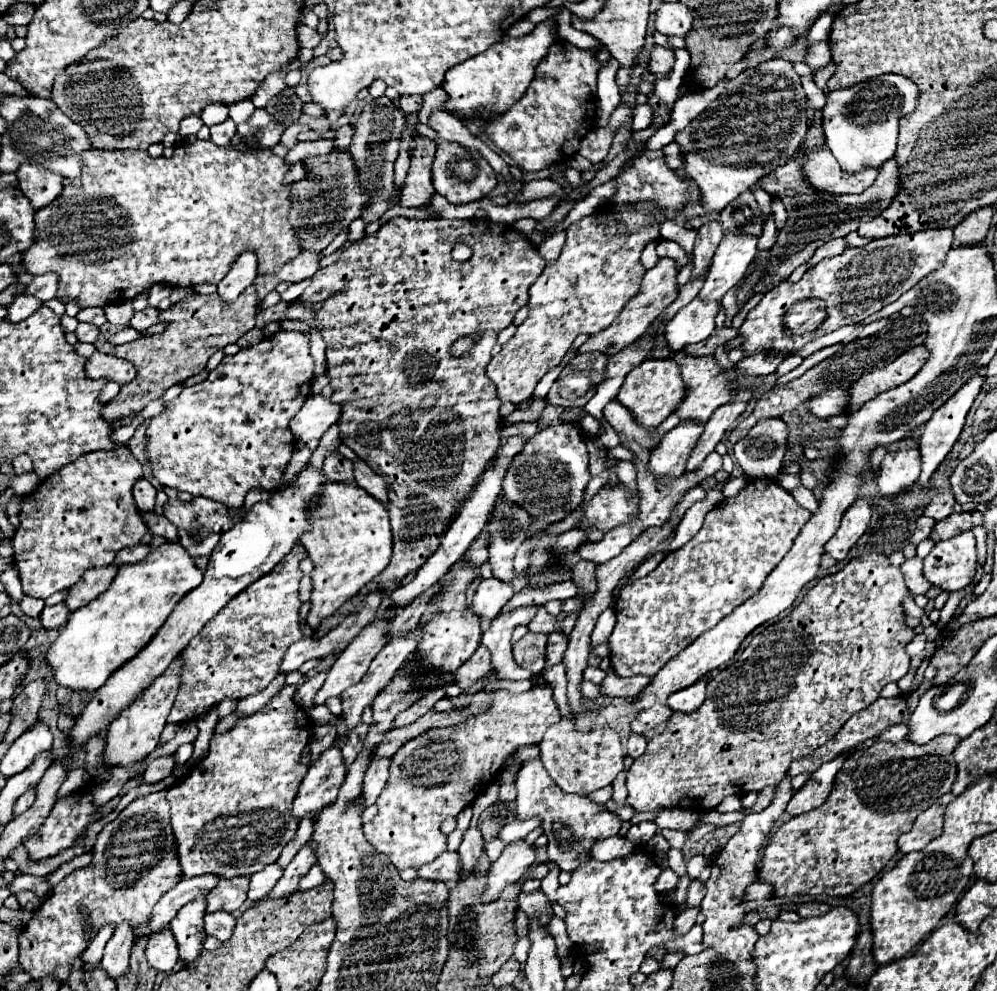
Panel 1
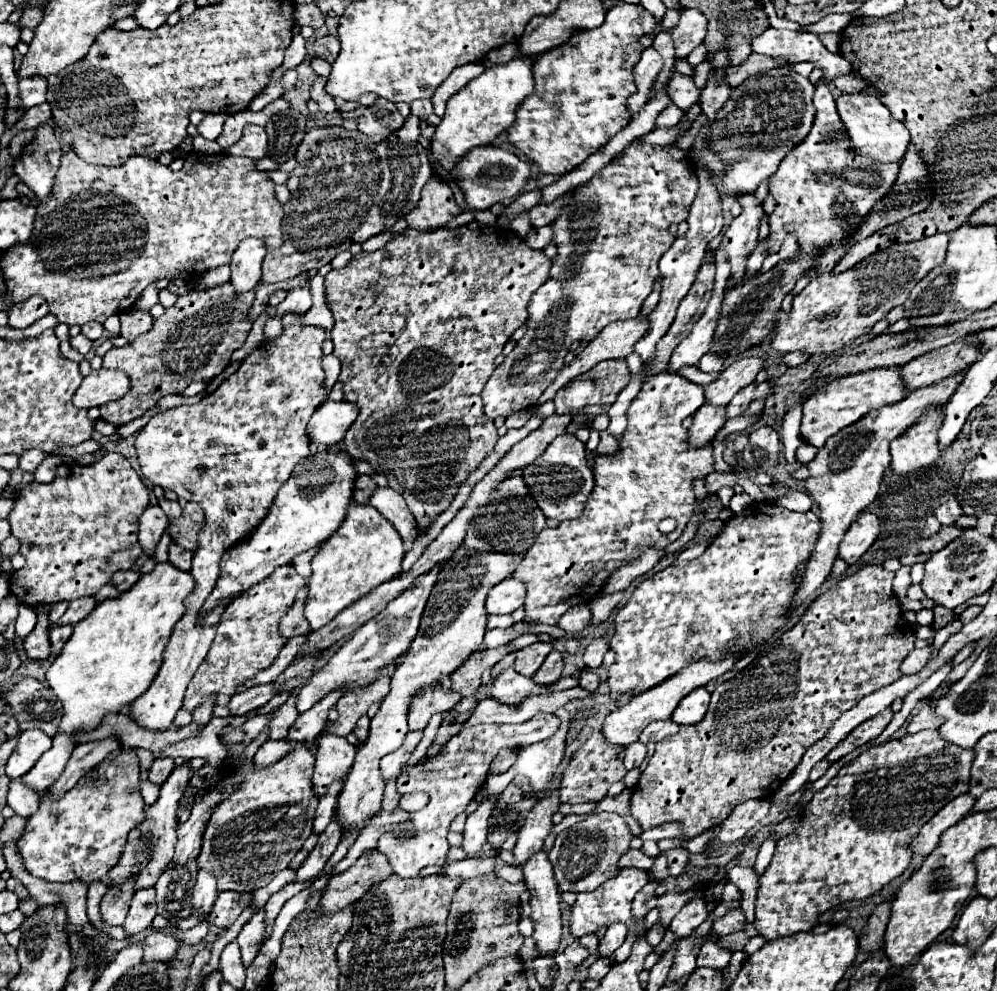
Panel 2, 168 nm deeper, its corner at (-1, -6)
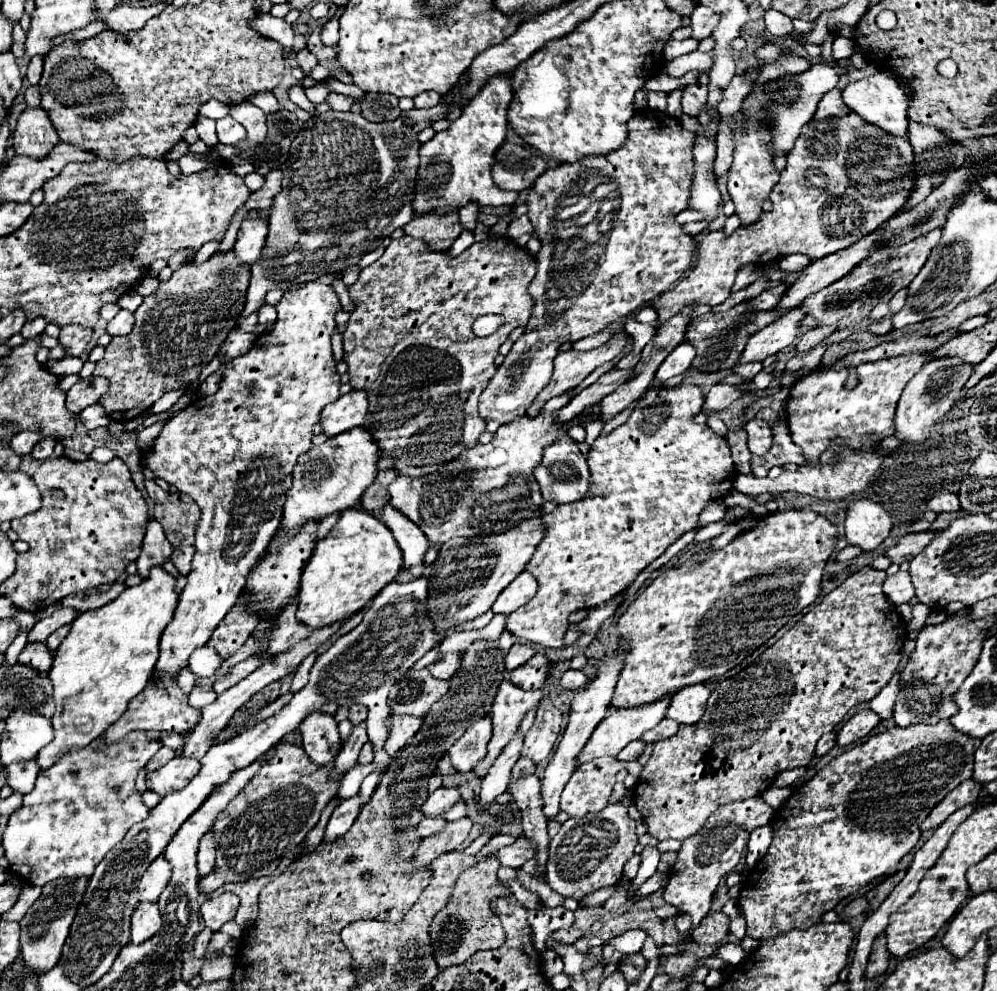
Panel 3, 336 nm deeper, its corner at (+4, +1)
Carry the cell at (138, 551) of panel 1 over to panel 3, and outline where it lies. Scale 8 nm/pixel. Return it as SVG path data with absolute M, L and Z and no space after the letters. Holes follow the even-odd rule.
M117 582L115 584L105 584L101 588L93 588L93 590L83 590L83 592L77 592L77 594L69 594L67 598L61 600L61 604L77 610L77 614L83 614L87 610L97 610L97 608L109 604L123 590L125 590L125 584L117 584Z

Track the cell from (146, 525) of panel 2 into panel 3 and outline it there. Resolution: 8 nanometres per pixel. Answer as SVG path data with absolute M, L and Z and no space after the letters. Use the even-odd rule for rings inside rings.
M151 520L147 526L145 540L143 540L141 556L137 558L137 574L141 578L147 578L149 570L153 566L163 566L171 558L171 554L173 554L173 546L165 538L163 526L159 522Z

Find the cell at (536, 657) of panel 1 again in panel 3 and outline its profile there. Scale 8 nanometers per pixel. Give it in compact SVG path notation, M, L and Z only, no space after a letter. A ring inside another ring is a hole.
M513 644L511 650L507 652L505 666L507 666L507 670L515 670L517 666L525 664L525 662L531 660L533 656L535 656L535 650L533 650L529 644Z

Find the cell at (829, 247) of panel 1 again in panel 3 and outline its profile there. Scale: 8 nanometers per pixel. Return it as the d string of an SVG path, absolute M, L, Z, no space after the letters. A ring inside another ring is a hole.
M779 284L773 290L765 290L761 296L753 298L749 302L749 312L761 312L761 310L773 310L777 306L777 302L781 300L781 296L785 294L787 284Z

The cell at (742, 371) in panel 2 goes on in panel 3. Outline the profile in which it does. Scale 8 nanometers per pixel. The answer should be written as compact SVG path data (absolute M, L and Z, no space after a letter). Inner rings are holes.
M793 308L781 314L781 318L773 322L773 326L765 326L765 330L757 332L749 340L741 356L741 362L757 362L757 360L763 362L767 356L789 348L793 340L801 336L799 328L801 328L803 318L805 318L805 310L801 308Z

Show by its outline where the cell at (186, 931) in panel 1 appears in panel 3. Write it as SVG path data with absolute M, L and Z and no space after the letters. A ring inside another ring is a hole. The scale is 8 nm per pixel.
M213 828L201 838L199 854L197 854L197 866L199 866L199 876L207 876L213 866L215 866L215 838L213 838Z

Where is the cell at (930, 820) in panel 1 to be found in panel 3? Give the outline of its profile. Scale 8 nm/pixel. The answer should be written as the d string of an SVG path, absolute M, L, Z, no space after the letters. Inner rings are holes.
M973 778L971 780L965 780L961 782L961 786L957 786L957 790L949 792L933 810L931 814L925 818L925 822L921 824L921 830L935 830L941 822L945 822L945 818L949 814L953 814L955 810L967 806L967 804L975 804L981 796L981 784L975 782Z

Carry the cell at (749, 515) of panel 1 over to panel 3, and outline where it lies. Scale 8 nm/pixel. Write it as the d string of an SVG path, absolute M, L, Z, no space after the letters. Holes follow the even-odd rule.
M807 510L775 512L765 518L757 518L757 526L739 534L727 548L719 552L711 552L707 548L697 550L683 566L663 570L651 586L637 594L637 600L629 604L627 612L617 622L619 636L631 644L631 650L619 674L611 706L637 708L651 704L657 702L657 698L675 694L683 686L719 678L741 664L751 650L763 646L793 616L801 614L817 600L821 594L825 562L837 548L835 540L837 528L821 514ZM701 554L707 554L707 558L699 564L697 556Z

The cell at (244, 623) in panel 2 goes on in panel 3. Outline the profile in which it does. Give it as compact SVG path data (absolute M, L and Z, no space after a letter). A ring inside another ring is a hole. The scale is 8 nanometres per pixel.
M235 604L221 620L221 628L215 628L207 646L215 648L219 656L225 660L245 644L245 640L251 636L257 624L259 624L257 614L249 614L245 612L245 606Z

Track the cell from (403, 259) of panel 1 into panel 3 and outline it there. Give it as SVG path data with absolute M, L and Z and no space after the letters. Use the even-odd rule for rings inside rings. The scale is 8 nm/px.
M403 236L393 240L375 264L363 268L357 284L349 288L349 294L357 304L355 312L351 312L349 326L343 332L345 362L351 376L349 384L353 388L367 390L367 382L377 378L373 382L373 390L369 390L369 414L363 428L377 440L383 458L395 458L395 470L401 476L423 476L437 472L441 466L455 460L465 448L475 446L481 432L485 432L485 420L477 414L479 396L497 370L495 358L499 354L499 346L509 338L511 330L517 326L527 326L531 318L533 298L527 292L527 286L535 278L535 272L535 256L505 236L475 242L457 258L451 258L447 252L433 252L425 242ZM485 314L503 316L503 324L495 334L479 338L473 334L471 326ZM405 318L409 318L409 326L413 328L423 324L427 326L423 330L417 328L415 334L405 334Z

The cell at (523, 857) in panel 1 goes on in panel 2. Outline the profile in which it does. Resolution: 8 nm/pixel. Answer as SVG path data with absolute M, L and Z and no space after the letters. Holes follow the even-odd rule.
M554 789L532 807L526 823L522 825L522 829L518 833L518 841L512 849L514 867L522 867L534 853L542 851L542 845L544 845L546 835L550 833L552 815L556 813L558 803L560 803L558 789Z

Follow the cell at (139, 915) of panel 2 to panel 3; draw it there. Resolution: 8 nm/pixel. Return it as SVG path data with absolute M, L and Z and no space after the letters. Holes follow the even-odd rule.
M161 854L151 862L151 866L145 870L145 874L141 878L139 892L137 892L139 902L157 900L159 894L165 890L165 886L169 882L169 876L171 876L171 866L165 860L165 856Z

